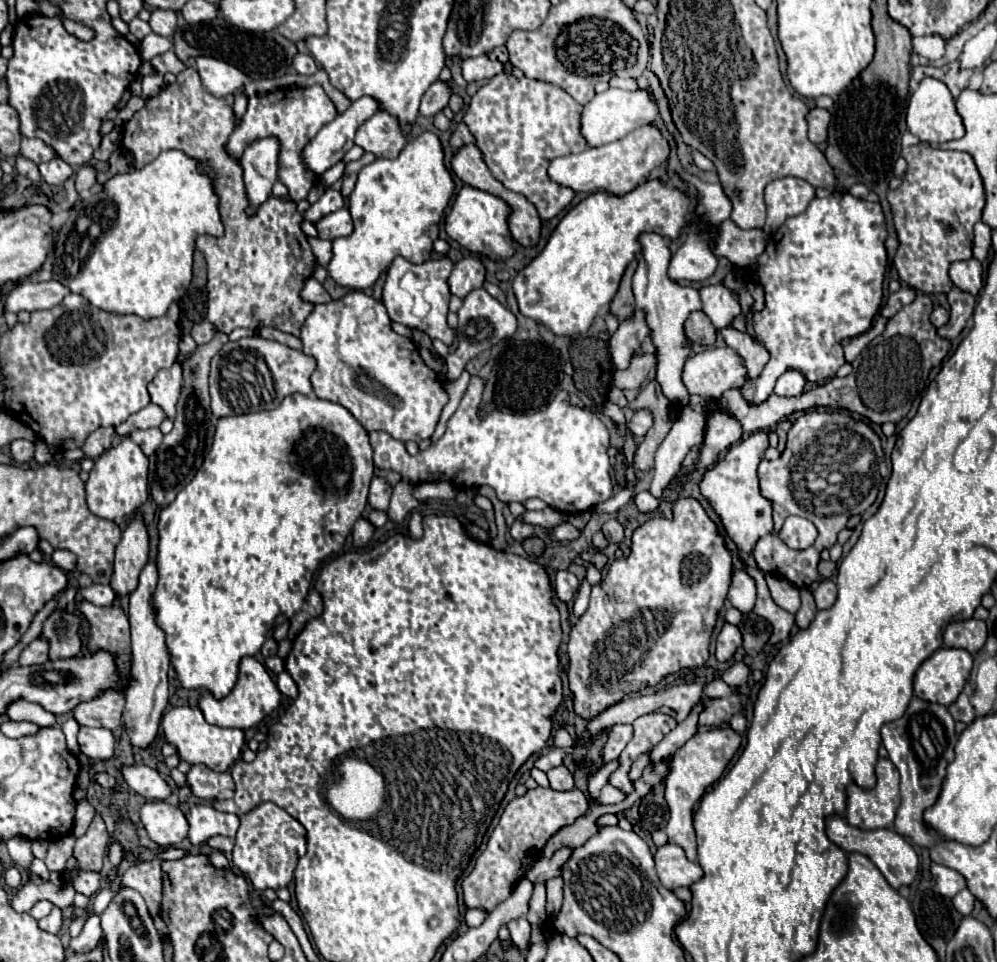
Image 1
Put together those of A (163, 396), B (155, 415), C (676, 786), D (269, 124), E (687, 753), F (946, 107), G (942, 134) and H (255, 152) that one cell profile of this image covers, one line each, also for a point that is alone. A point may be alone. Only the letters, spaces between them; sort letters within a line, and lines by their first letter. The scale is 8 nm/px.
A
B
C E
D
F G
H

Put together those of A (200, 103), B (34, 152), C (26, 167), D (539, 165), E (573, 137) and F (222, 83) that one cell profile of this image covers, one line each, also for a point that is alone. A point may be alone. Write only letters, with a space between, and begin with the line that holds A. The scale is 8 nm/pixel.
A
B
C
D E
F

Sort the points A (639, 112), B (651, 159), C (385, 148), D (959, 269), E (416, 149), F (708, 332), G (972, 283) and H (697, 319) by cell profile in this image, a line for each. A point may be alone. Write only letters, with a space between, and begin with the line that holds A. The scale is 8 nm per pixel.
A
B
C
D G
E
F H

